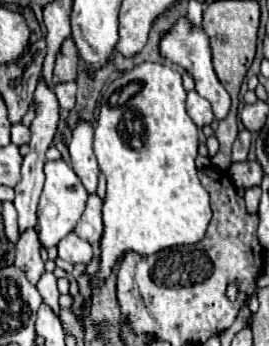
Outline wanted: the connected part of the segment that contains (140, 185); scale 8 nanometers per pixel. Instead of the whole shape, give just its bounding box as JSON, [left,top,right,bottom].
[88,63,212,289]

